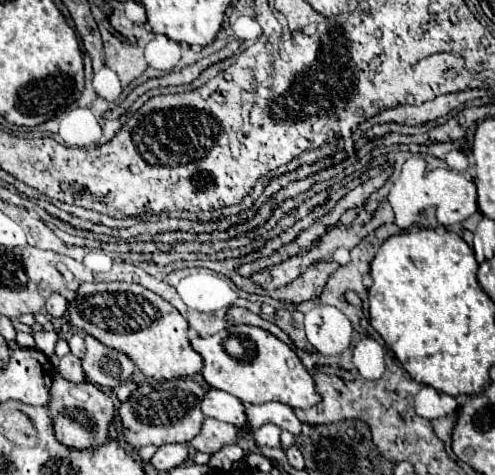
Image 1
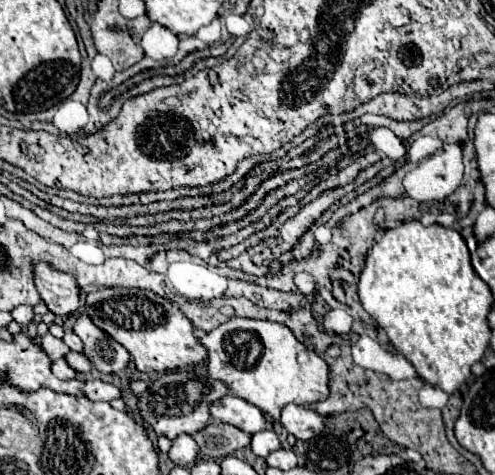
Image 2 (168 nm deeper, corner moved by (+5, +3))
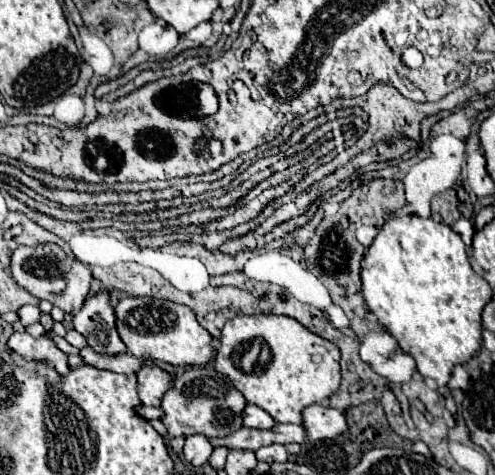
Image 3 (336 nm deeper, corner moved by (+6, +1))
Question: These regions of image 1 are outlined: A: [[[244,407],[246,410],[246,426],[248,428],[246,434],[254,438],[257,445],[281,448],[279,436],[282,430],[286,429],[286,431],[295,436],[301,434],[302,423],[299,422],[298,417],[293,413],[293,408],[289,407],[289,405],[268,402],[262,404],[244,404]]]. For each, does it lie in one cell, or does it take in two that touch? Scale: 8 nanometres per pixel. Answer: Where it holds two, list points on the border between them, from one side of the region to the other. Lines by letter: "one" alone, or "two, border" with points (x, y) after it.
A: two, border (281, 430), (276, 424), (265, 423), (254, 432), (254, 437)

